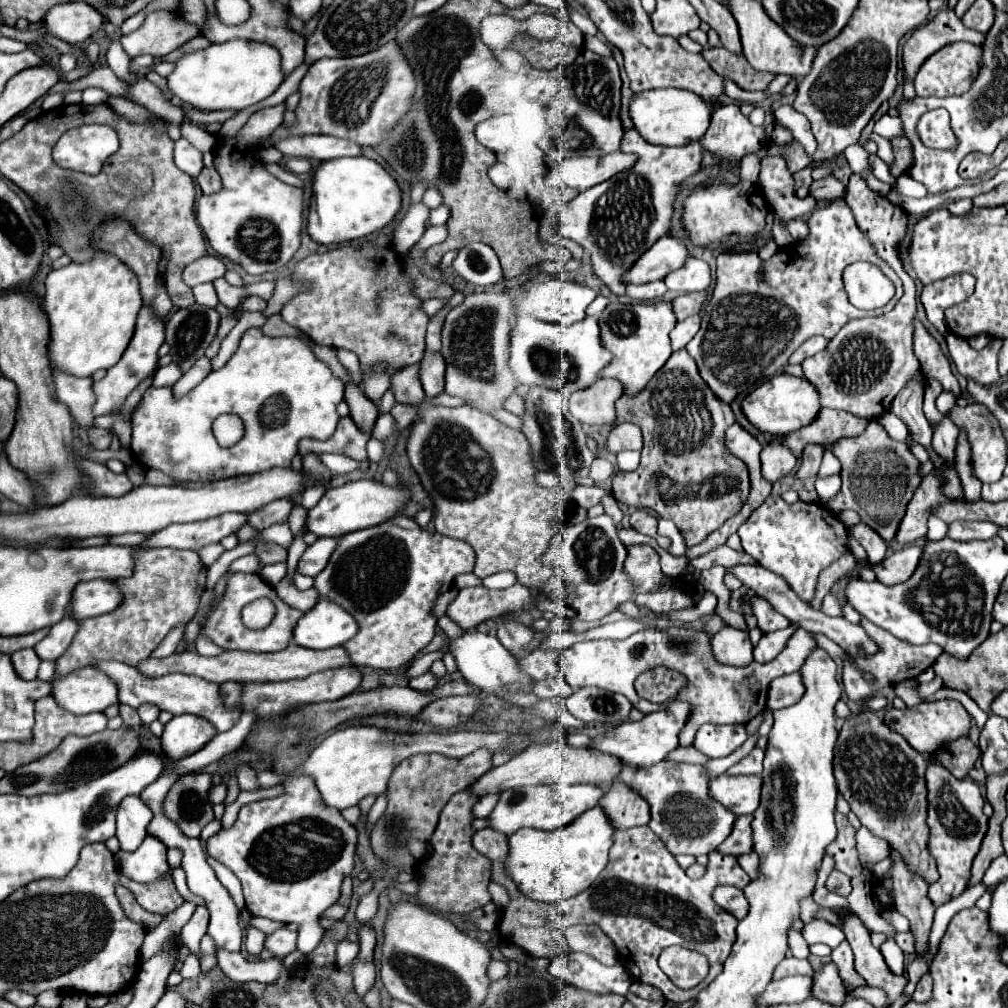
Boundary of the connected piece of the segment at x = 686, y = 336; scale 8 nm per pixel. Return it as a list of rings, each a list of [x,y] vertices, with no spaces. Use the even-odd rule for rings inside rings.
[[[693,315],[693,317],[687,317],[685,321],[679,321],[677,327],[671,331],[673,351],[685,349],[685,345],[687,345],[687,343],[695,337],[695,333],[699,331],[699,325],[701,325],[701,315]]]

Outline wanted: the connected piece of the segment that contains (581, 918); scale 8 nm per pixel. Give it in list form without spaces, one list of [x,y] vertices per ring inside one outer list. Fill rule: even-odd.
[[[645,825],[629,829],[629,845],[625,845],[625,859],[609,861],[609,865],[603,869],[603,875],[599,875],[599,879],[587,891],[553,905],[527,899],[523,893],[519,893],[515,883],[507,879],[501,867],[507,855],[507,841],[503,833],[489,827],[481,829],[473,835],[473,847],[481,855],[489,857],[489,861],[493,863],[493,881],[503,885],[511,897],[509,905],[503,909],[503,917],[497,927],[505,941],[515,943],[533,957],[553,959],[561,951],[569,951],[567,945],[557,941],[565,927],[575,923],[599,925],[601,931],[615,943],[619,951],[619,961],[629,967],[631,977],[635,981],[659,987],[673,1003],[695,999],[697,993],[705,989],[719,975],[719,971],[723,971],[723,963],[735,943],[735,927],[739,921],[713,901],[713,889],[717,885],[747,885],[751,881],[749,875],[741,869],[735,855],[723,855],[719,851],[711,853],[715,855],[715,859],[709,857],[705,875],[697,881],[691,881],[677,865],[675,857],[661,843],[661,839]],[[669,945],[697,949],[699,953],[709,957],[711,969],[703,983],[685,991],[675,987],[671,979],[663,975],[657,965],[657,957]]]

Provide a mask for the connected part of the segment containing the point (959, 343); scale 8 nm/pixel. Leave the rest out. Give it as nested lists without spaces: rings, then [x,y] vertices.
[[[949,333],[947,345],[949,345],[951,359],[955,361],[957,371],[963,377],[981,385],[993,385],[1001,379],[997,371],[997,353],[1003,345],[1003,339],[991,339],[991,343],[983,351],[975,351],[969,347],[967,339]]]

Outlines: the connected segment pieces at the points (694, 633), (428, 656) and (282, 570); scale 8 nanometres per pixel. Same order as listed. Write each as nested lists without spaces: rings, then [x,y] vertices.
[[[667,627],[667,629],[647,629],[633,633],[631,637],[623,641],[611,641],[611,639],[599,639],[599,641],[587,641],[577,643],[573,647],[567,647],[559,653],[557,665],[563,673],[563,679],[567,685],[571,685],[573,691],[579,687],[599,687],[607,689],[611,693],[625,695],[631,705],[645,715],[657,709],[663,709],[665,703],[651,703],[637,695],[633,681],[643,671],[649,671],[653,667],[667,667],[681,675],[685,675],[687,685],[679,689],[676,699],[687,699],[695,703],[695,715],[690,715],[683,731],[679,734],[681,747],[691,747],[695,741],[695,733],[705,723],[749,723],[757,713],[765,709],[767,699],[767,687],[771,679],[795,673],[803,667],[805,659],[817,649],[815,633],[797,629],[797,633],[789,639],[787,647],[773,659],[771,663],[749,663],[747,667],[727,667],[721,663],[715,663],[711,659],[711,637],[703,629],[691,629],[691,627]]]
[[[443,651],[425,653],[425,655],[421,655],[421,657],[415,657],[415,659],[409,663],[409,667],[407,667],[405,675],[407,675],[407,677],[415,677],[415,675],[421,675],[421,673],[425,673],[425,671],[431,667],[431,663],[433,663],[435,659],[441,659],[441,657],[443,657]]]
[[[285,561],[267,565],[261,569],[261,577],[271,585],[277,585],[285,577],[285,573],[287,573],[287,563]]]

